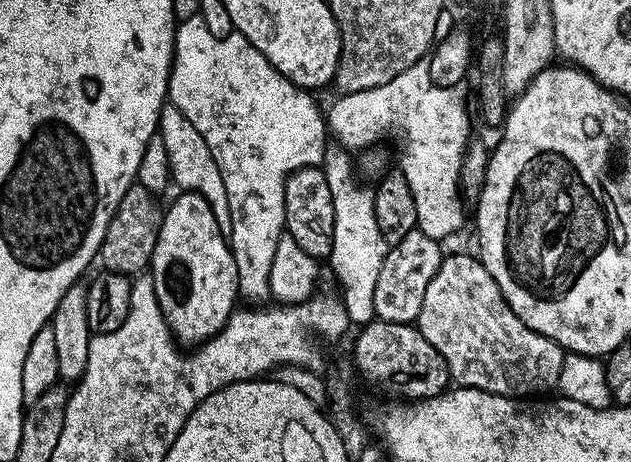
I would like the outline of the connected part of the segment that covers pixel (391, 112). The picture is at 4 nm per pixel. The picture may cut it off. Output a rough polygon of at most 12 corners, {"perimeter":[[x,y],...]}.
{"perimeter":[[428,64],[342,93],[327,129],[350,151],[401,136],[417,228],[465,221],[464,88]]}

